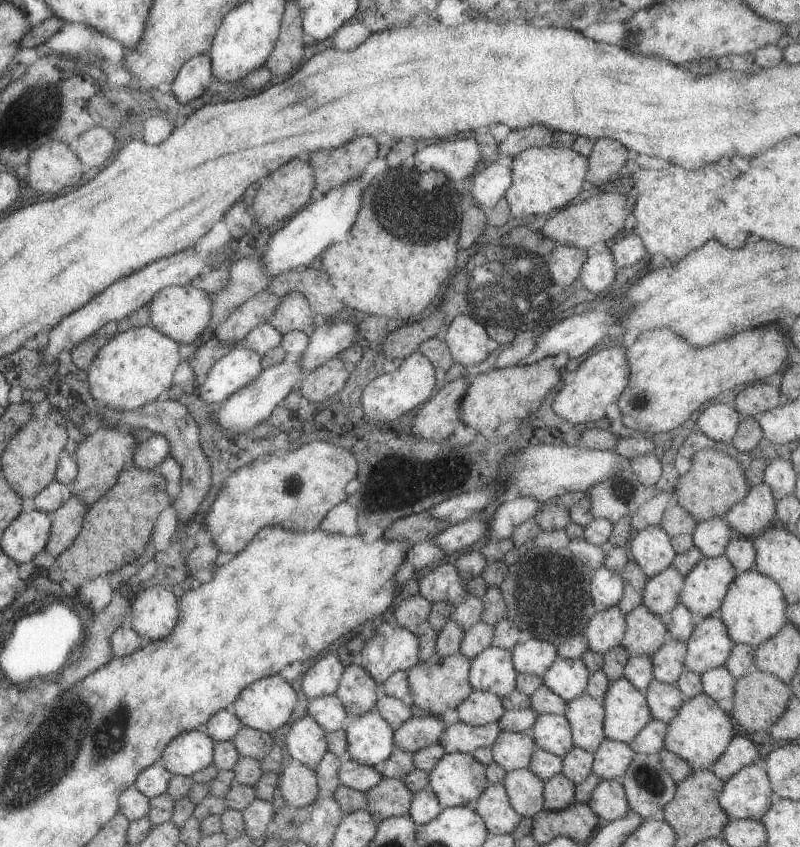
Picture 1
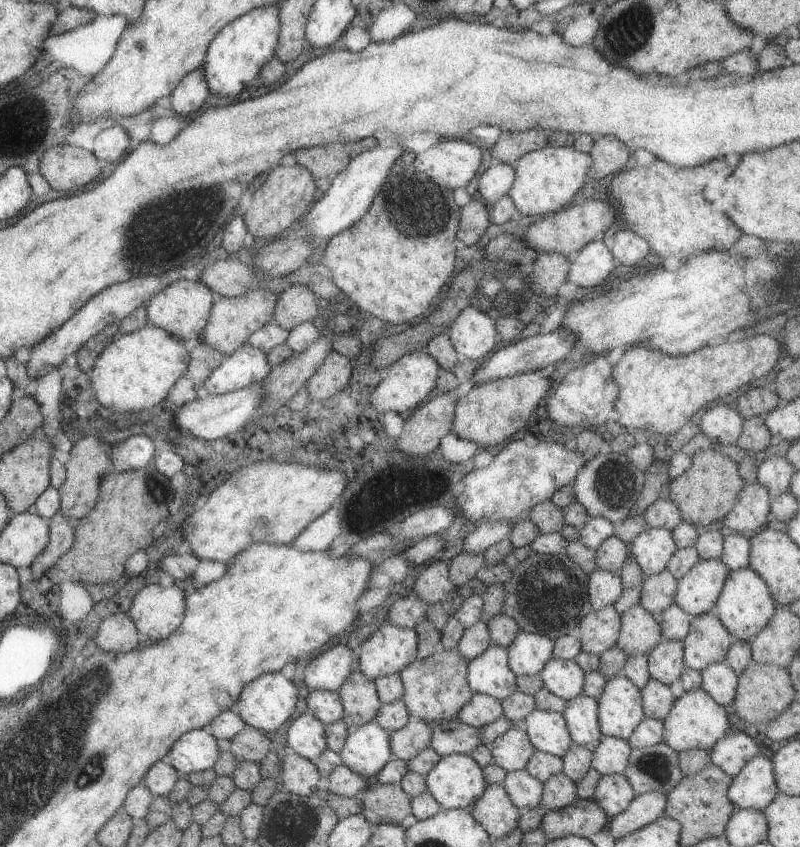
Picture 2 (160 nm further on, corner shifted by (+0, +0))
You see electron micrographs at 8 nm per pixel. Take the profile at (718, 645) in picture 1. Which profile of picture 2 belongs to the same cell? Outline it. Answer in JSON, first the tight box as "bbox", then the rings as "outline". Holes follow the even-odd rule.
{"bbox":[682,613,736,671],"outline":[[[699,613],[691,620],[687,634],[682,640],[682,663],[685,669],[700,671],[707,665],[722,660],[726,650],[736,641],[725,627],[714,617],[713,613]]]}

